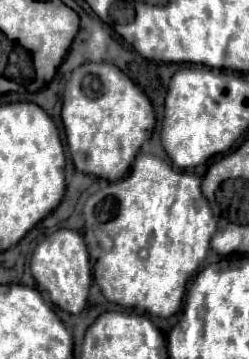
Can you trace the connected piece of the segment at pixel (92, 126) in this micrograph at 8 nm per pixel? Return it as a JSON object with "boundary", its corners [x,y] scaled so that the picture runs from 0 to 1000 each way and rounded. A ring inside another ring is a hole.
{"boundary":[[[337,175],[289,198],[265,231],[249,337],[305,471],[474,504],[526,468],[570,398],[602,384],[627,326],[602,276],[474,187],[442,175]]]}

